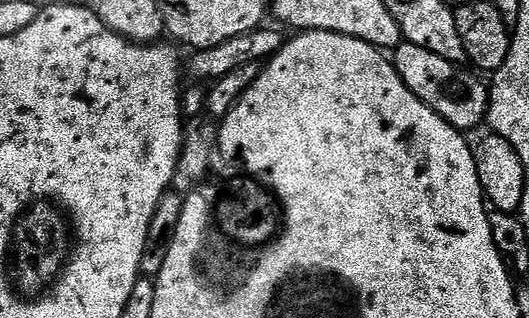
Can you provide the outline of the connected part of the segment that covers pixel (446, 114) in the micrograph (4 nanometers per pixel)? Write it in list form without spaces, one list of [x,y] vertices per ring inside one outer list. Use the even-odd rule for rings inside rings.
[[[401,40],[400,44],[391,50],[390,60],[404,86],[418,100],[426,103],[426,107],[433,109],[446,124],[461,131],[476,129],[485,124],[490,89],[485,82],[483,85],[475,77],[477,74],[471,68],[455,65],[453,61],[442,59],[442,55],[434,55],[434,51],[426,51],[426,47],[418,47],[406,40]]]

